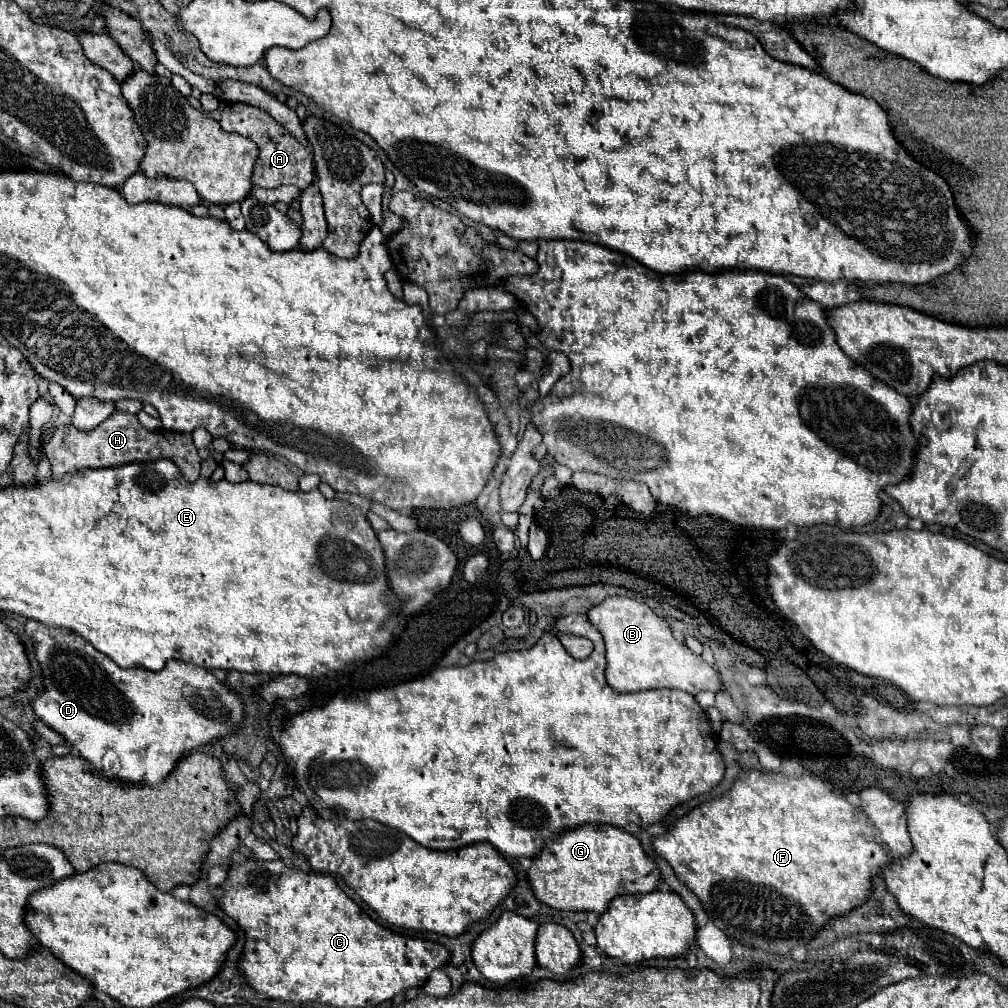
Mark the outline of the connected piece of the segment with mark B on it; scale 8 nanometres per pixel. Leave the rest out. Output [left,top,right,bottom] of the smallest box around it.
[587,598,721,694]

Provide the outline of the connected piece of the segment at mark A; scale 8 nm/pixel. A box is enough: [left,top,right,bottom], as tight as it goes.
[219,102,313,190]

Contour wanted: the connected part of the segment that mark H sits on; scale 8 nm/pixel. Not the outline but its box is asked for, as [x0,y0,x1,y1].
[43,412,199,482]

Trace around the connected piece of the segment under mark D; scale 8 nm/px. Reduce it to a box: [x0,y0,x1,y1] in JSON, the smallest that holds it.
[25,620,243,784]

